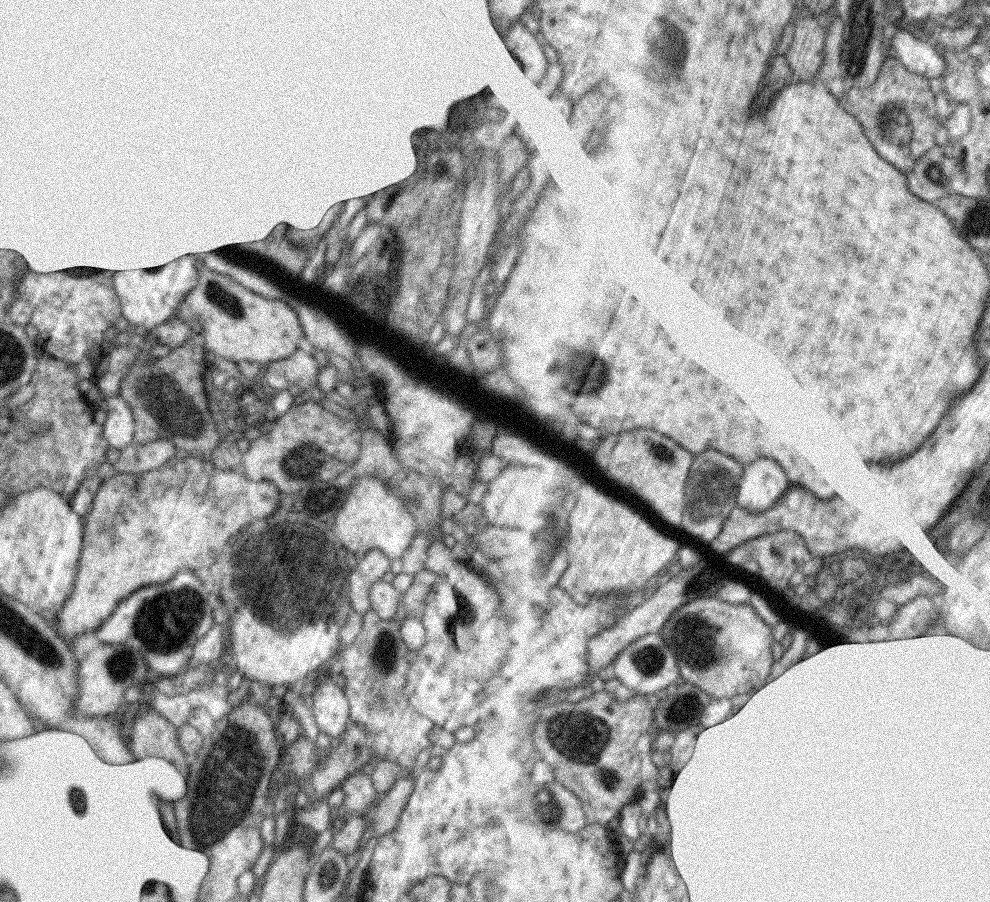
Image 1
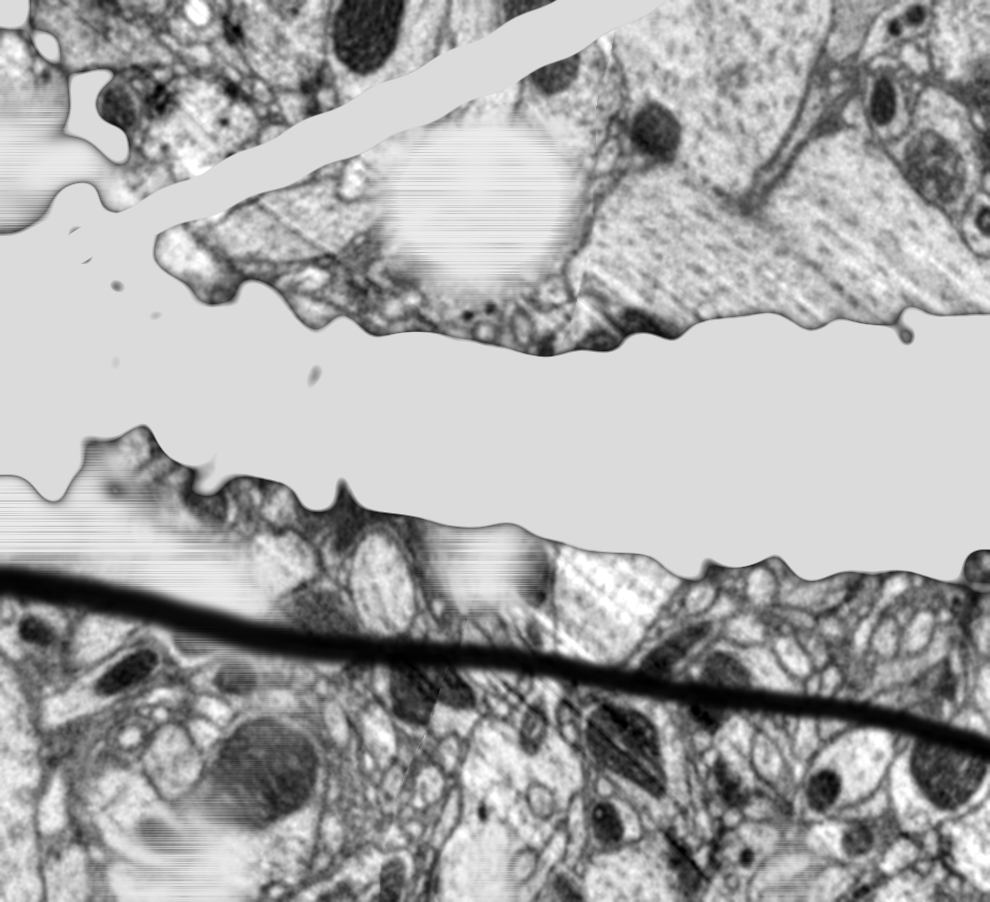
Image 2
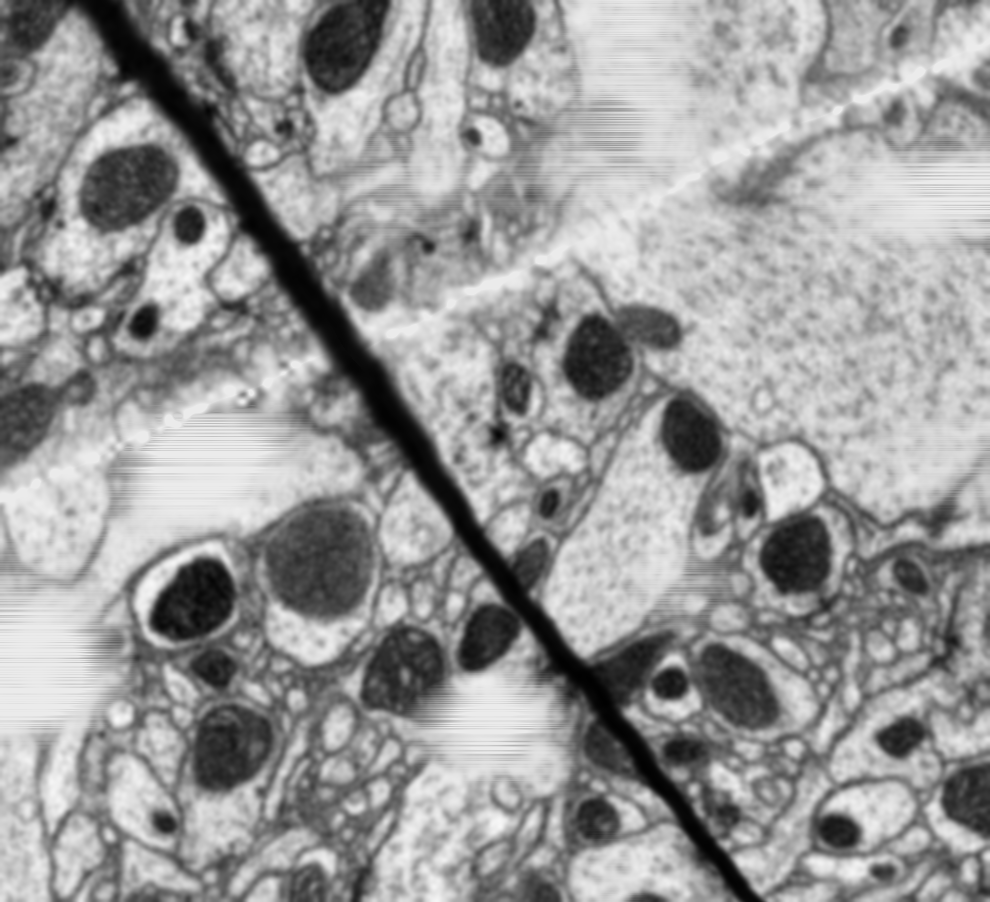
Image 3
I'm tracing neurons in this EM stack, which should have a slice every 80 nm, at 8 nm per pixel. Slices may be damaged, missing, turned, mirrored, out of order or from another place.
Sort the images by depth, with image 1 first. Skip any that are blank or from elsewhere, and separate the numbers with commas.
1, 2, 3

